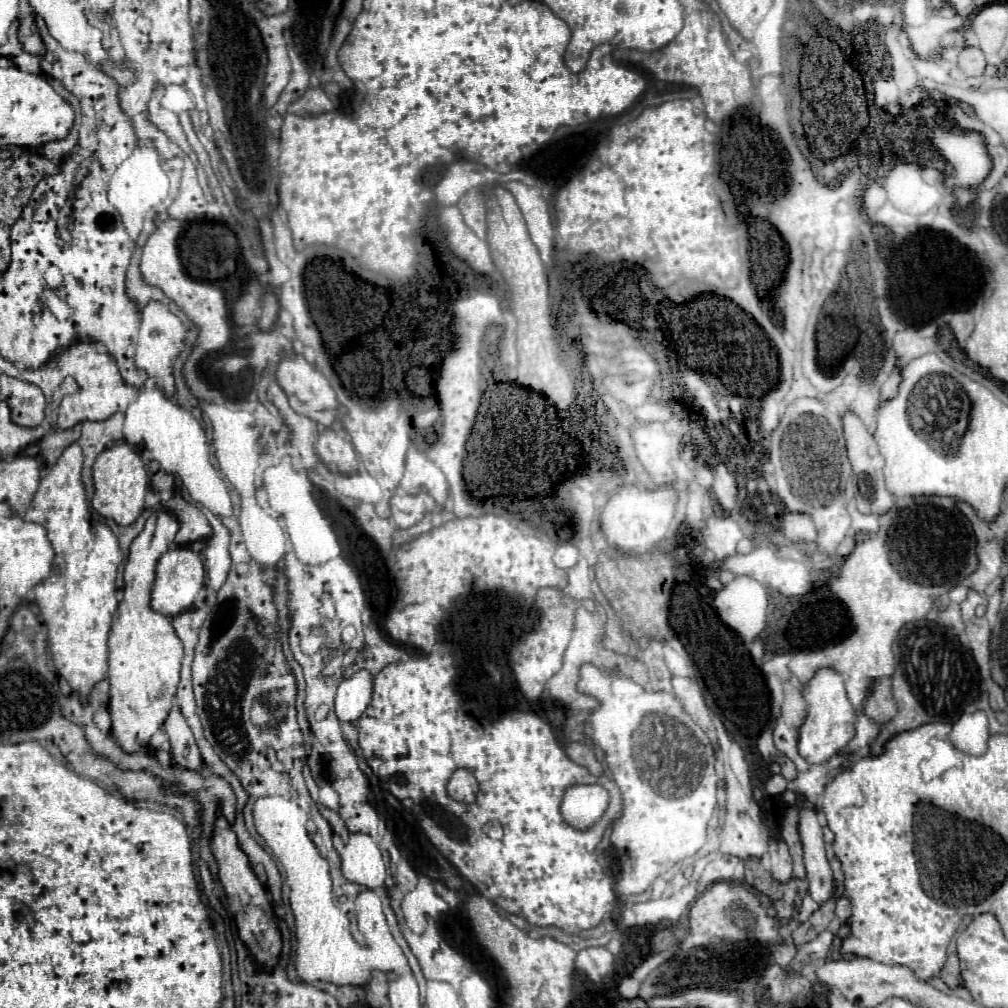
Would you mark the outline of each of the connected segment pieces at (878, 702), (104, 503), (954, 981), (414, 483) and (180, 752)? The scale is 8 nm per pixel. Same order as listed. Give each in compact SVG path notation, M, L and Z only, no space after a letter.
M877 680L877 684L869 690L869 700L865 700L865 714L877 724L883 724L891 720L895 712L897 704L891 694L891 680Z
M127 442L115 444L113 448L101 452L95 458L91 472L93 472L93 486L95 486L91 508L99 516L115 520L121 526L133 524L145 508L145 494L147 494L147 484L149 484L141 454L135 452Z
M949 954L949 956L947 956L947 962L945 962L945 966L941 968L939 978L941 978L949 988L959 986L959 958L957 958L955 954Z
M411 448L407 454L405 476L401 480L401 490L405 494L427 492L439 508L443 508L447 500L447 478L445 474L417 448Z
M177 706L171 708L167 720L165 720L165 732L167 738L171 742L171 756L173 762L185 770L193 770L193 772L201 772L203 770L203 760L199 754L199 748L195 744L195 738L185 722L185 718L181 716L181 712L177 710Z

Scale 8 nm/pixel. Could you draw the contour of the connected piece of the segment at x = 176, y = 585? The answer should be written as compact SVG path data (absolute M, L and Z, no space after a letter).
M169 548L157 562L155 582L151 590L151 608L165 616L181 614L183 610L191 608L195 596L203 590L203 580L205 580L205 568L197 552L187 548Z

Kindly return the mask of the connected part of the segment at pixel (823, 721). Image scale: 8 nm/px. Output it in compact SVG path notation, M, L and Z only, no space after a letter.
M819 668L815 676L805 684L803 698L809 708L805 722L799 726L797 750L809 764L823 764L831 756L839 754L855 736L855 728L853 728L855 712L853 706L849 704L843 678L839 672L833 672L833 668Z

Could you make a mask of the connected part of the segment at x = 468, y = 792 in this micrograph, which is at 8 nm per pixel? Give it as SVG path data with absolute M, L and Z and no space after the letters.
M459 768L453 772L447 784L447 794L457 802L475 802L475 796L479 792L479 784L467 768Z

